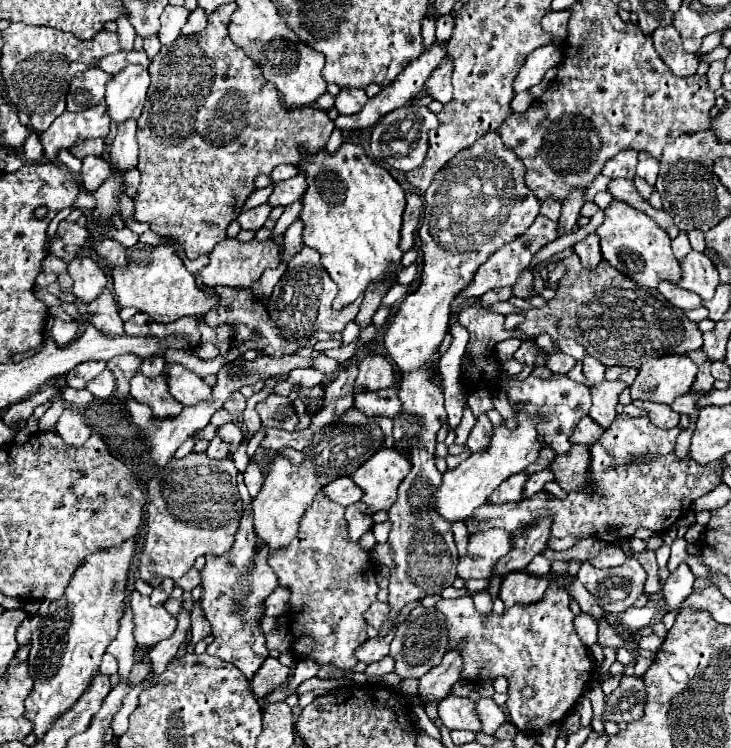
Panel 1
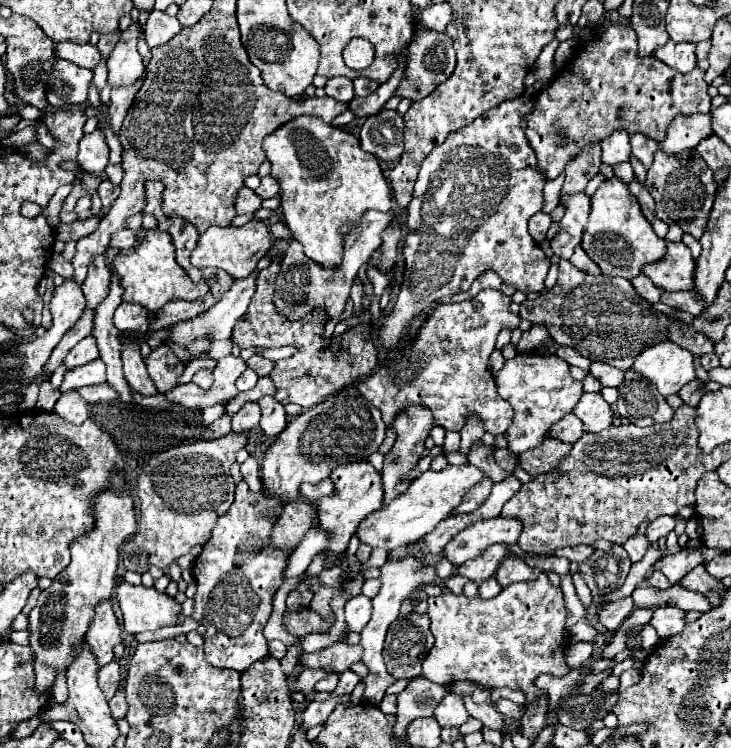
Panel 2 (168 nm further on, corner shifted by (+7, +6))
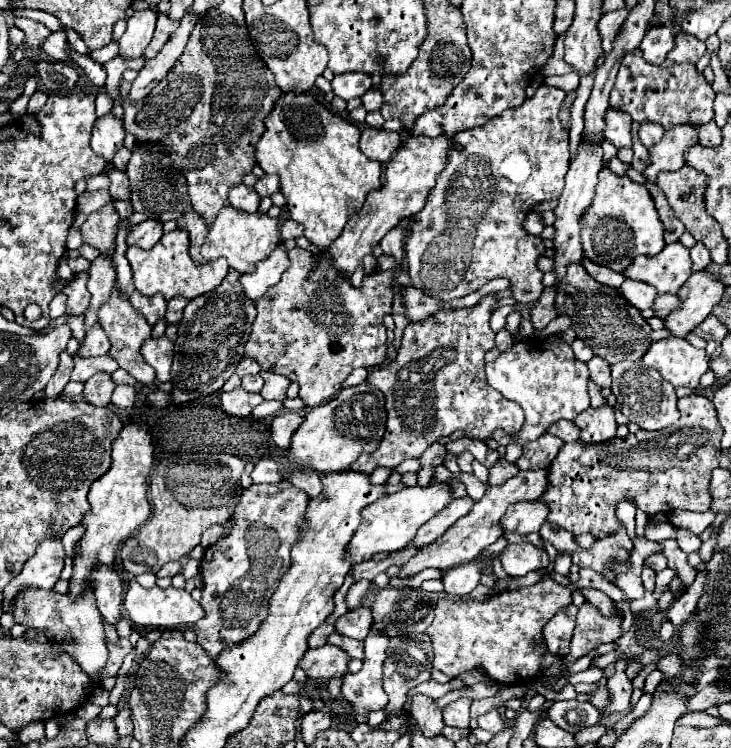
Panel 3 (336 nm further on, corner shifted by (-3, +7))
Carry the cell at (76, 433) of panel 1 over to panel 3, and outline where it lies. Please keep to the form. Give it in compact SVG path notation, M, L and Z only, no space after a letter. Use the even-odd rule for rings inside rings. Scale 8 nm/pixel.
M94 373L84 387L84 397L88 399L88 403L96 405L96 407L106 407L110 403L112 391L114 391L114 381L110 377L110 373Z

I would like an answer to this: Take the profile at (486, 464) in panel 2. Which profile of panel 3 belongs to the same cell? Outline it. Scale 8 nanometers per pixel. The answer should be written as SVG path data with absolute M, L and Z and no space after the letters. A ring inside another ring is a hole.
M496 463L494 467L490 467L490 485L502 485L508 479L512 479L520 469L514 463Z

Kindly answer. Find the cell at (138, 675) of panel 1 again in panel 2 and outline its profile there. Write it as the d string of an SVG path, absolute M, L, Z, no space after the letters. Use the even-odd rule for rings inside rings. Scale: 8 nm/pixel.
M118 688L116 694L112 696L112 700L110 700L110 710L112 710L112 716L114 716L114 718L124 718L124 716L126 716L128 706L126 706L124 688Z

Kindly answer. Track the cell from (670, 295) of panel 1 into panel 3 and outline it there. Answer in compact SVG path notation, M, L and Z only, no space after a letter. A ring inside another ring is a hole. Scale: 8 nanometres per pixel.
M630 279L624 281L618 293L620 297L624 297L624 301L628 301L630 307L636 307L638 311L650 309L656 297L656 289L652 289L652 285L642 283L642 281L630 281Z

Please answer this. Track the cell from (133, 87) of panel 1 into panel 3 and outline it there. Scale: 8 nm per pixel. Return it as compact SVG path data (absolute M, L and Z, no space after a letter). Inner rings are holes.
M156 9L134 11L134 15L128 19L126 33L120 37L120 57L132 59L132 57L142 55L142 51L146 49L146 45L152 39L152 33L156 27L156 17L158 17Z

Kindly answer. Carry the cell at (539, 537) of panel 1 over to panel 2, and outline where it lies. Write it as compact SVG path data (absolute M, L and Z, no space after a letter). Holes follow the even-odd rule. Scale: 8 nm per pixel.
M490 546L484 556L474 558L464 562L462 566L458 566L458 574L466 576L474 582L484 582L488 578L492 578L500 566L502 560L506 560L510 556L510 548L508 546Z

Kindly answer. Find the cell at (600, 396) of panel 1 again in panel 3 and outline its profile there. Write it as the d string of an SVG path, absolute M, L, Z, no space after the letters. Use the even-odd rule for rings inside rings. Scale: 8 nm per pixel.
M604 405L600 409L586 409L576 419L576 425L580 429L580 443L604 443L608 439L614 439L616 435L616 419L612 407Z

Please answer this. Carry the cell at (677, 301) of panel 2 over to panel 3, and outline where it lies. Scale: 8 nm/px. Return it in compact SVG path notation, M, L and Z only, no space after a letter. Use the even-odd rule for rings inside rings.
M658 293L656 295L656 301L654 301L654 305L652 305L652 311L654 311L654 315L656 317L660 317L660 319L664 319L672 309L676 309L680 305L680 301L678 301L678 297L676 295L662 295L662 293Z

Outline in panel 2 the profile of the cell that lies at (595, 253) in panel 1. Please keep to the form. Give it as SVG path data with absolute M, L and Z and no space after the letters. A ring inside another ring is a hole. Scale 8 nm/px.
M582 246L576 248L576 252L574 252L574 256L570 258L570 262L572 262L578 270L582 270L582 272L588 272L588 274L600 274L598 266L590 260L590 256L582 250Z

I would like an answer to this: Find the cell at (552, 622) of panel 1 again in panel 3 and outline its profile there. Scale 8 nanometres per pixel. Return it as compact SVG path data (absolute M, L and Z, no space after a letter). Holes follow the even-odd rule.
M544 575L544 579L532 587L492 593L486 601L464 603L446 597L438 599L434 621L426 629L426 635L432 641L434 669L448 677L458 677L474 667L482 667L490 679L504 685L534 679L540 673L540 661L548 651L542 629L556 611L572 603L570 595L570 589L552 581L550 575Z

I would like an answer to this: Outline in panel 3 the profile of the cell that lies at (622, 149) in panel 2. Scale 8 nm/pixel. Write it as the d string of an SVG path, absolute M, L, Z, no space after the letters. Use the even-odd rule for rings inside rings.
M608 107L608 113L604 119L606 119L604 137L610 139L618 149L620 147L632 147L632 135L630 135L632 117L628 117L628 113L624 113L624 111Z

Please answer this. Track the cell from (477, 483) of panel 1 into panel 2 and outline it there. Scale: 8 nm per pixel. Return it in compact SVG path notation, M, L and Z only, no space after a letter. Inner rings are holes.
M448 464L440 472L428 470L428 472L420 474L402 496L392 500L388 506L382 506L378 512L368 514L360 522L360 526L358 526L360 542L370 544L370 546L380 546L386 550L394 550L402 544L420 540L422 536L432 532L438 526L438 522L446 520L460 506L460 502L468 494L468 490L474 488L484 478L486 476L482 474L482 470L478 470L472 464L464 464L464 466Z

